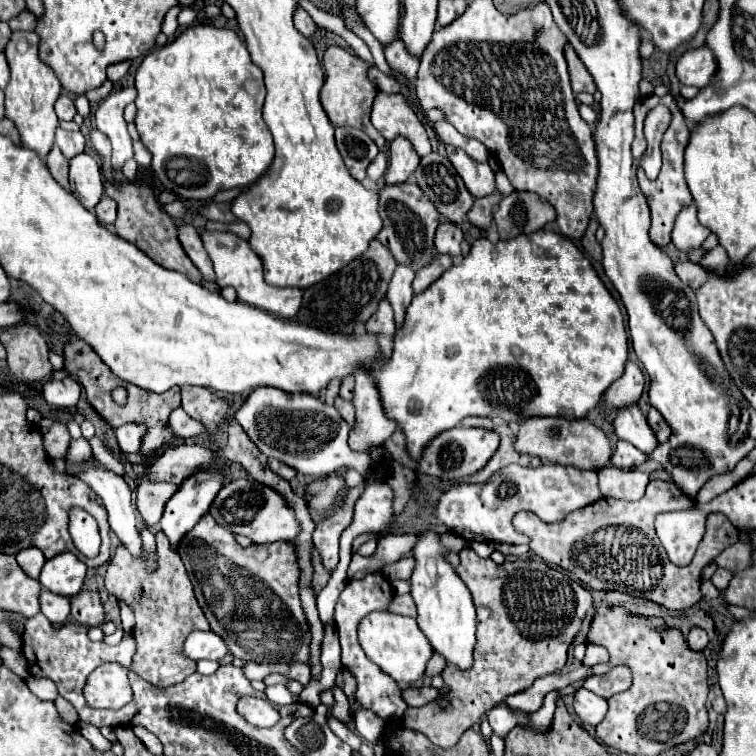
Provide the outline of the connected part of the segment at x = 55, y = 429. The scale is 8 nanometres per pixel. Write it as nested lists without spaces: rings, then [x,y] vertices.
[[[54,422],[52,428],[44,434],[44,448],[50,458],[64,458],[68,454],[70,434],[62,422]]]

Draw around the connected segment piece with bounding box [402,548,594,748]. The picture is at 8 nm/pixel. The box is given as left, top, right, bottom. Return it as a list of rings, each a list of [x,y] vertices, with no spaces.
[[[464,548],[460,552],[460,564],[456,570],[468,586],[476,606],[474,666],[470,672],[454,672],[454,668],[446,668],[442,672],[442,678],[450,690],[450,708],[442,710],[436,702],[430,702],[422,708],[408,708],[402,720],[402,724],[406,724],[410,730],[422,732],[440,748],[456,746],[460,736],[480,722],[488,710],[504,702],[508,696],[530,688],[536,678],[560,672],[566,664],[566,652],[572,638],[578,634],[584,616],[594,606],[592,594],[574,576],[570,576],[570,572],[564,568],[554,568],[542,560],[506,560],[502,566],[498,566],[490,558],[480,558],[472,548]]]

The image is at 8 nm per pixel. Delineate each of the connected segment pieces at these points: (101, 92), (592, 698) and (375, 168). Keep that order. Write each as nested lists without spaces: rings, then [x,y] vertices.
[[[104,82],[100,88],[94,88],[94,90],[88,90],[84,96],[87,97],[89,102],[100,102],[100,100],[104,100],[108,94],[110,94],[110,90],[112,90],[112,82]]]
[[[580,688],[578,694],[574,696],[574,710],[584,724],[598,726],[608,712],[608,702],[602,696],[598,696],[586,688]]]
[[[380,152],[380,154],[370,162],[370,166],[368,166],[368,178],[372,178],[372,180],[378,182],[378,180],[384,176],[386,166],[388,166],[388,158],[386,158],[384,152]]]

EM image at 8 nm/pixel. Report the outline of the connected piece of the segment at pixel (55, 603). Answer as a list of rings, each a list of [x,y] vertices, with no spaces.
[[[42,590],[40,594],[40,612],[54,624],[64,624],[70,614],[70,602],[68,598],[62,598],[58,594],[52,594],[50,590]]]

